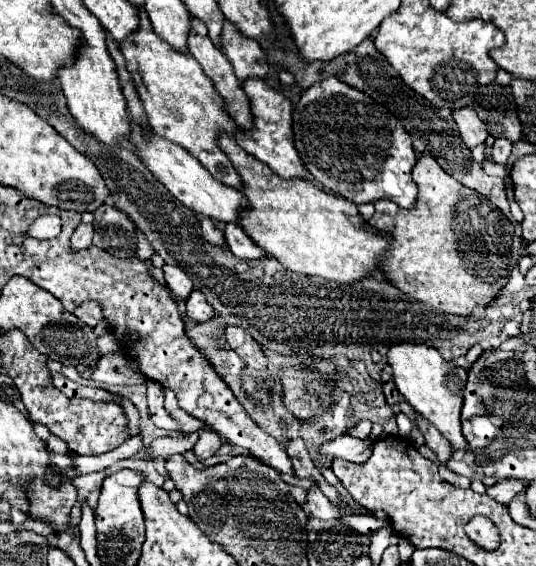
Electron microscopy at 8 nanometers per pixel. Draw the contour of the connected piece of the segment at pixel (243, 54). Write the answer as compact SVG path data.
M225 19L221 29L221 51L235 69L239 81L249 77L265 77L269 65L265 61L265 51L255 39L245 37L231 21Z

